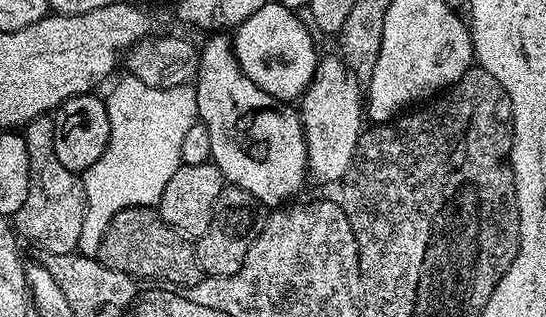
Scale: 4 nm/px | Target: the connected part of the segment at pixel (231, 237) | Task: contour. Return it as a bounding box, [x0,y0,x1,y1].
[195,185,263,276]

